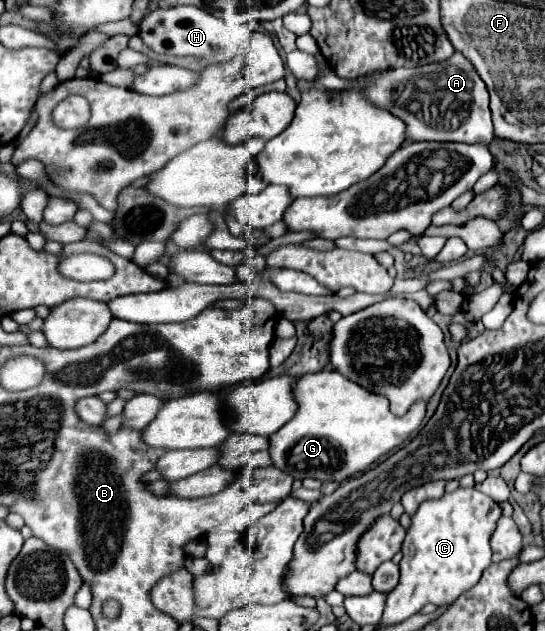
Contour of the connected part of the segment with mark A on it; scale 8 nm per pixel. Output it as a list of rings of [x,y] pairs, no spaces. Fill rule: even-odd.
[[[455,52],[447,62],[435,62],[411,70],[409,68],[387,70],[371,76],[373,76],[373,86],[353,88],[353,90],[361,90],[369,100],[379,104],[381,108],[395,112],[395,116],[399,116],[407,124],[409,140],[439,140],[439,142],[465,142],[465,144],[493,142],[495,134],[491,124],[487,86],[479,78],[473,64],[463,54]],[[433,102],[437,102],[437,112],[429,112]]]

